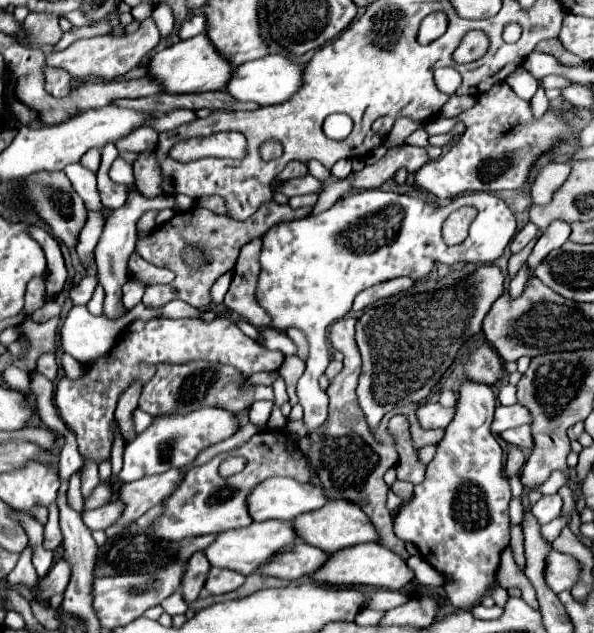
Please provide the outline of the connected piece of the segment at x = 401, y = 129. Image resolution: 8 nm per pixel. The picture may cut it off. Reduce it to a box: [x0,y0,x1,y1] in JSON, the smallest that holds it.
[388,118,424,147]

